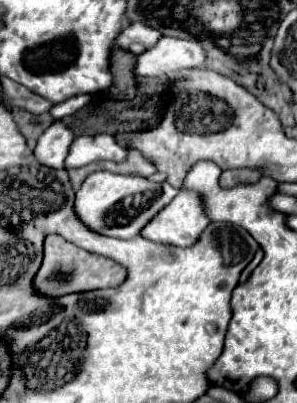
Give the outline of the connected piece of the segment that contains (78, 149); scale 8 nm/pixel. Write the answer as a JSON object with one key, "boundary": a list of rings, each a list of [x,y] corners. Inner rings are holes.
{"boundary":[[[101,133],[94,136],[80,136],[70,146],[65,159],[65,168],[87,166],[95,160],[123,162],[123,158],[127,158],[127,150],[121,148],[111,134]]]}

